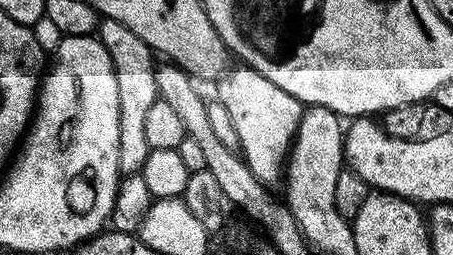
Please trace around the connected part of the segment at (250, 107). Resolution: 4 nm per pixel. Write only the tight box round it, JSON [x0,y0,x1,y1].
[219,64,303,184]

